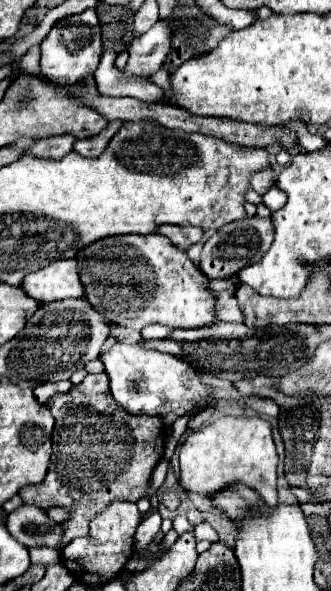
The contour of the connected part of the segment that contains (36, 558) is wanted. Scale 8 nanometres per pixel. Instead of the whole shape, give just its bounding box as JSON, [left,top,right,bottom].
[29,546,61,566]

